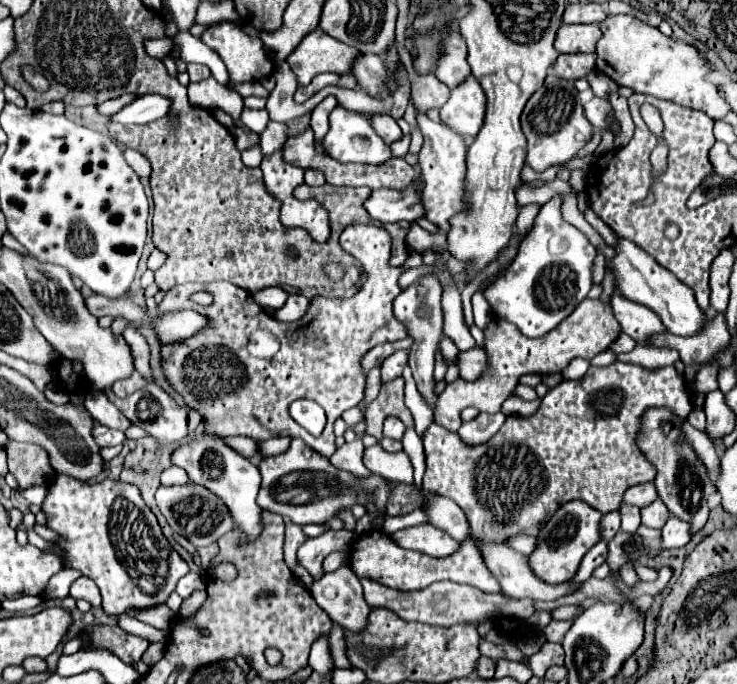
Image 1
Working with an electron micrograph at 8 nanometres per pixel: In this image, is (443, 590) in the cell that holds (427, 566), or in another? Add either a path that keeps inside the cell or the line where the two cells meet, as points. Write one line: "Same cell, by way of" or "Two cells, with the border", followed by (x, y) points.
Two cells, with the border (360, 580), (371, 579), (380, 585), (404, 591), (425, 589), (432, 583), (450, 580), (472, 585), (472, 587), (477, 587), (489, 594), (501, 592)

